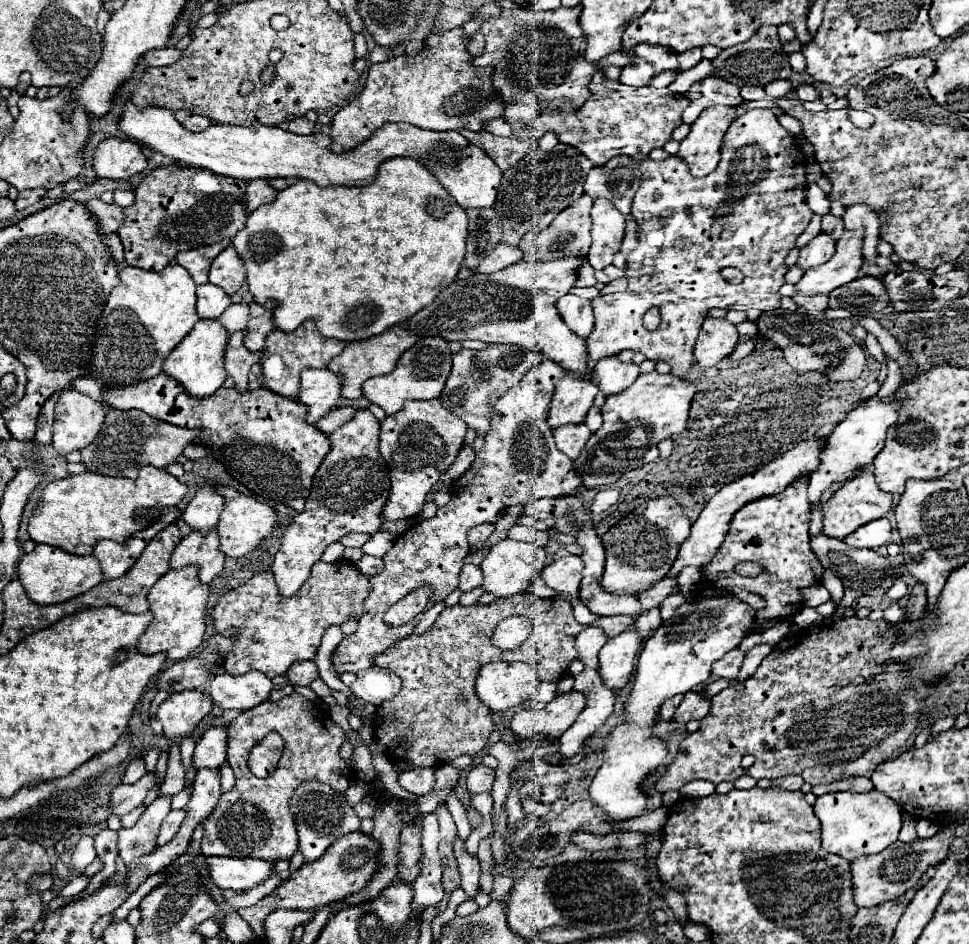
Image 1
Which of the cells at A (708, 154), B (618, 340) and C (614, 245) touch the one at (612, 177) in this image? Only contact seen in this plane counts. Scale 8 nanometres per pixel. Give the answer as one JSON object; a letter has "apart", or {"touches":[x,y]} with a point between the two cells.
{"A":"apart","B":{"touches":[637,188]},"C":{"touches":[612,204]}}

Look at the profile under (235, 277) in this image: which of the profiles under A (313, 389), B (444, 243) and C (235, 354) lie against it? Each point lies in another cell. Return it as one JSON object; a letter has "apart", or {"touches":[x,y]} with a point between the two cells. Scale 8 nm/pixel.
{"A":"apart","B":{"touches":[242,261]},"C":"apart"}

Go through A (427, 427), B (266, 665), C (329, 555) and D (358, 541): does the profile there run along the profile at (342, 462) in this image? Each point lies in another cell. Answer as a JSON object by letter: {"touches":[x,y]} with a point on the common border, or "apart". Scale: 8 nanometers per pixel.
{"A":{"touches":[388,471]},"B":{"touches":[301,586]},"C":{"touches":[326,547]},"D":{"touches":[354,532]}}

